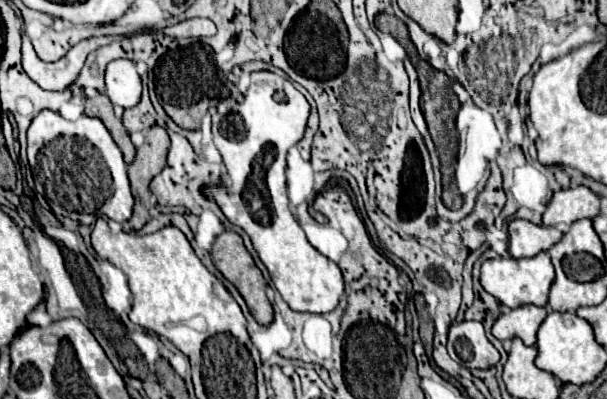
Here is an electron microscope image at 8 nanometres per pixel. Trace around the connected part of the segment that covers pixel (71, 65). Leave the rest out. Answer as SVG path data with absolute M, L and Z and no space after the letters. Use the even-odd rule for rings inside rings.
M24 34L24 42L22 42L22 66L24 66L24 72L44 90L66 90L80 74L82 66L84 66L84 60L90 52L94 52L96 48L104 46L104 44L110 44L112 42L112 36L104 36L104 38L88 38L88 40L82 40L80 44L72 46L70 52L58 60L58 62L52 62L52 64L44 64L34 48L32 48L32 42L30 38Z

